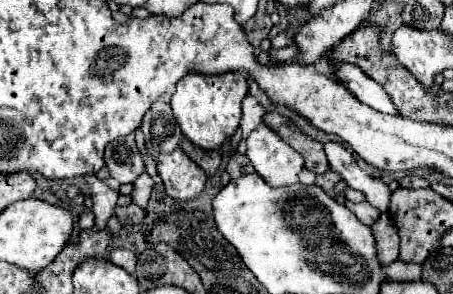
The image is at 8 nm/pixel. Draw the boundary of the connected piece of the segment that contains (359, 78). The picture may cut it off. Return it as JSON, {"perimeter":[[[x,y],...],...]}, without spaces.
{"perimeter":[[[337,64],[335,76],[341,82],[345,82],[345,86],[367,106],[371,106],[383,114],[391,114],[391,116],[399,114],[397,106],[393,104],[393,100],[385,92],[385,88],[381,84],[377,84],[375,80],[371,80],[369,76],[365,76],[359,68],[355,68],[351,64]]]}

